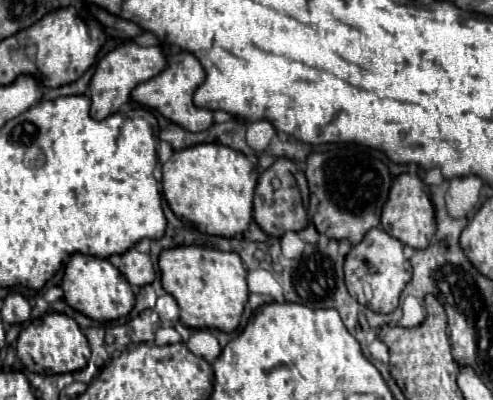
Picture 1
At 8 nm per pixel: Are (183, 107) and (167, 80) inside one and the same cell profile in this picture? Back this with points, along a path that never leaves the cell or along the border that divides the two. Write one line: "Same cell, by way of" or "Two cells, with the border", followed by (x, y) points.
Same cell, by way of (177, 106)

